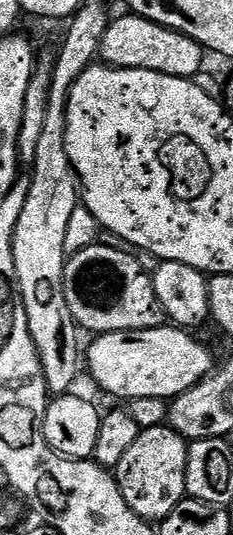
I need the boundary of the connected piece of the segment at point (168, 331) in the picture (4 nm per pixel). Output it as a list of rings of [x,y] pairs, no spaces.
[[[163,325],[143,331],[113,331],[107,335],[98,335],[91,345],[90,352],[85,352],[84,363],[90,366],[90,375],[110,395],[129,401],[140,397],[160,397],[173,401],[192,389],[201,379],[205,379],[215,370],[214,355],[198,339],[193,339],[189,330],[173,325]]]

